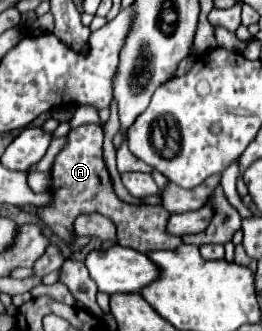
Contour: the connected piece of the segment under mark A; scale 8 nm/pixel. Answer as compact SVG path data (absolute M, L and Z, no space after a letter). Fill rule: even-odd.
M82 124L78 128L72 128L68 134L68 144L62 148L62 152L56 156L52 166L52 186L56 192L54 202L48 208L34 208L24 206L26 210L38 214L46 226L54 230L56 236L70 240L74 232L74 220L78 214L90 214L98 212L108 216L112 222L116 222L116 234L118 244L134 248L138 252L152 252L152 250L172 250L182 244L178 236L172 236L166 232L168 216L170 212L162 206L130 206L122 202L114 192L110 190L110 176L102 160L102 140L104 132L98 124Z

